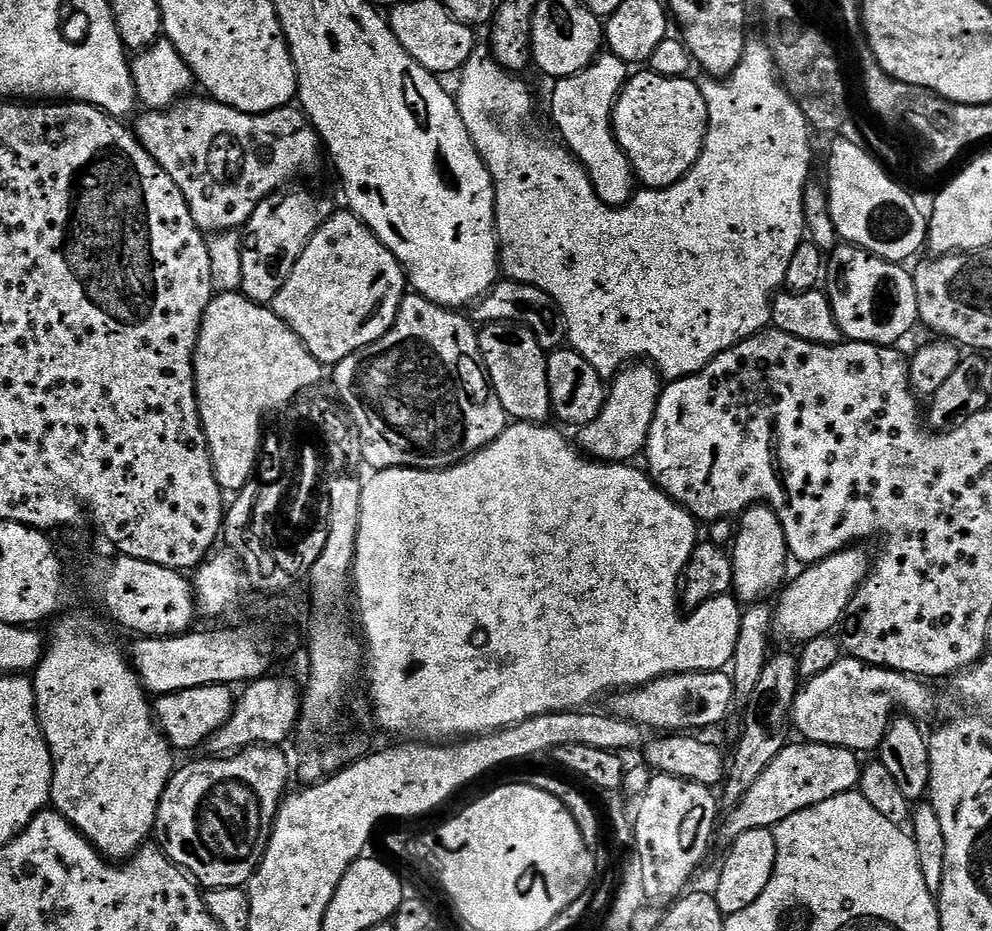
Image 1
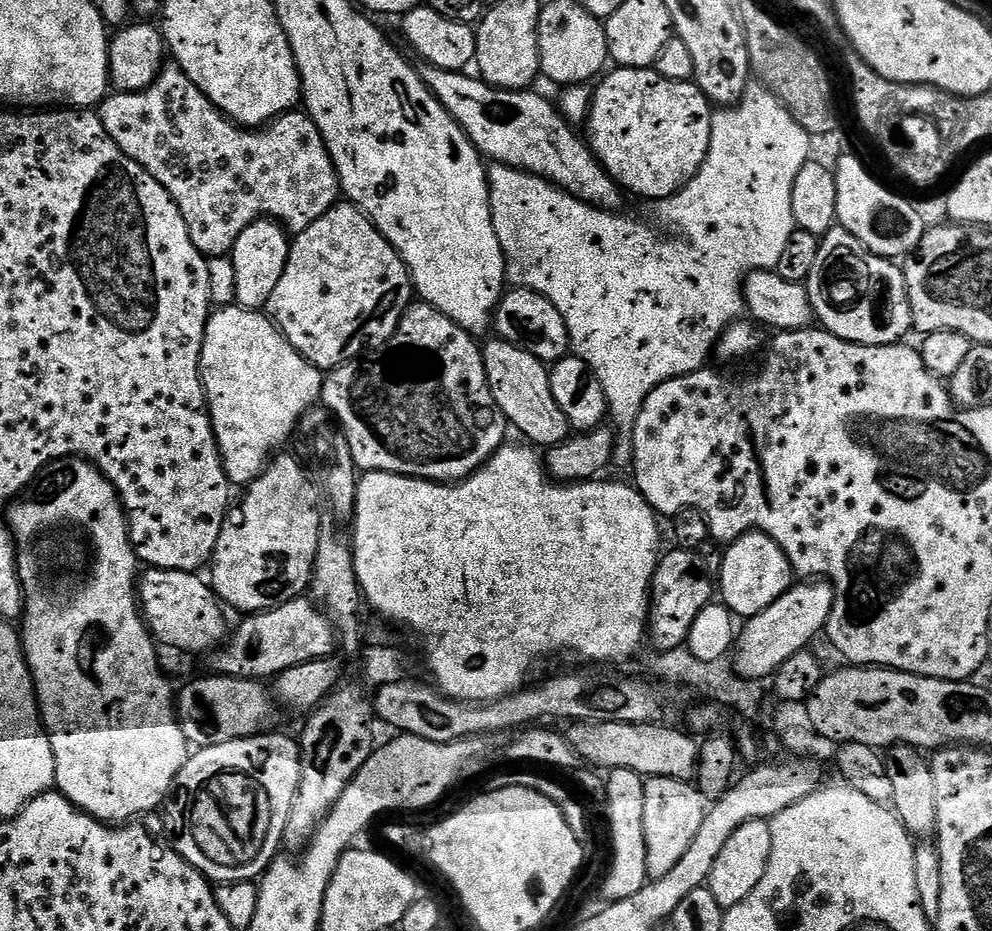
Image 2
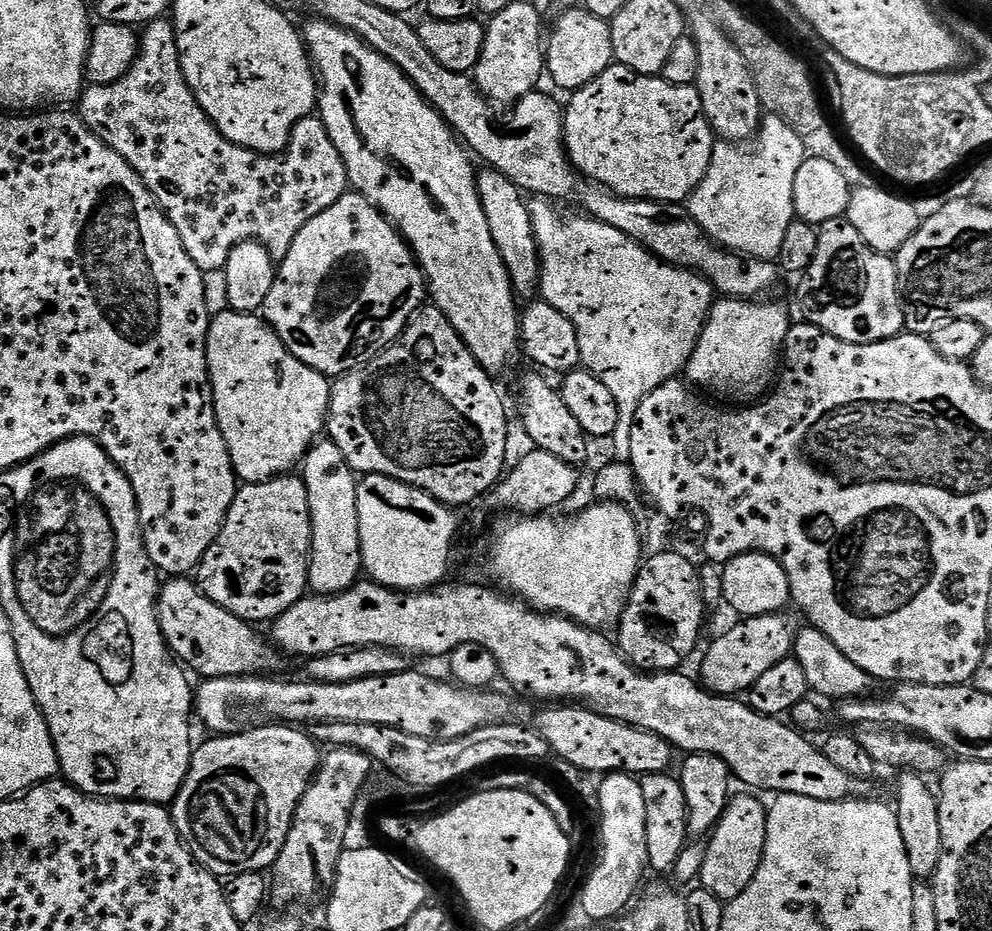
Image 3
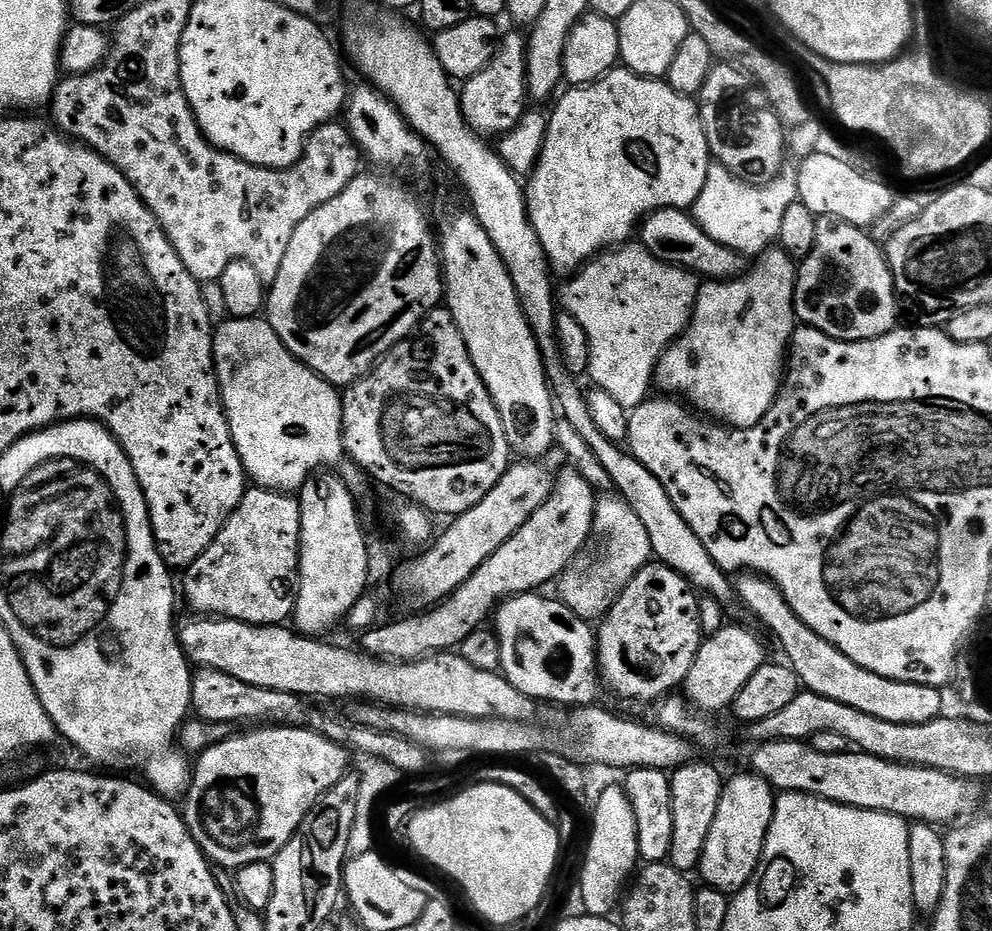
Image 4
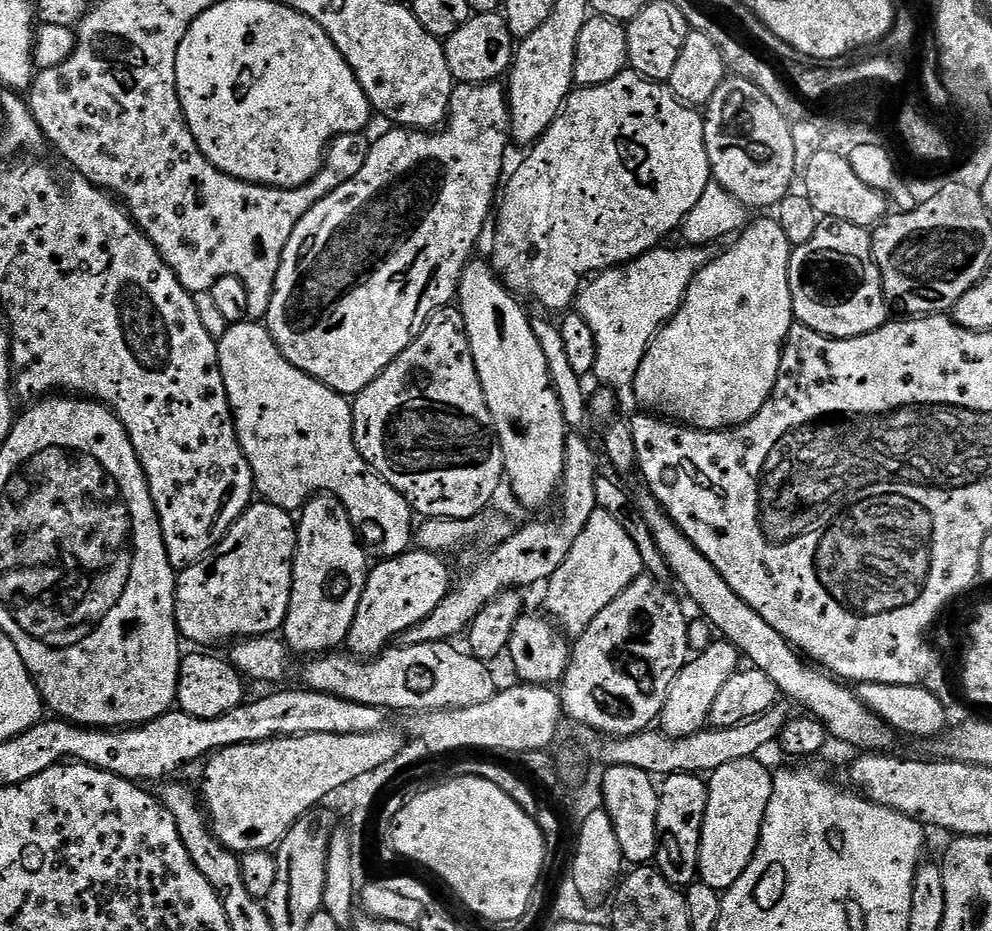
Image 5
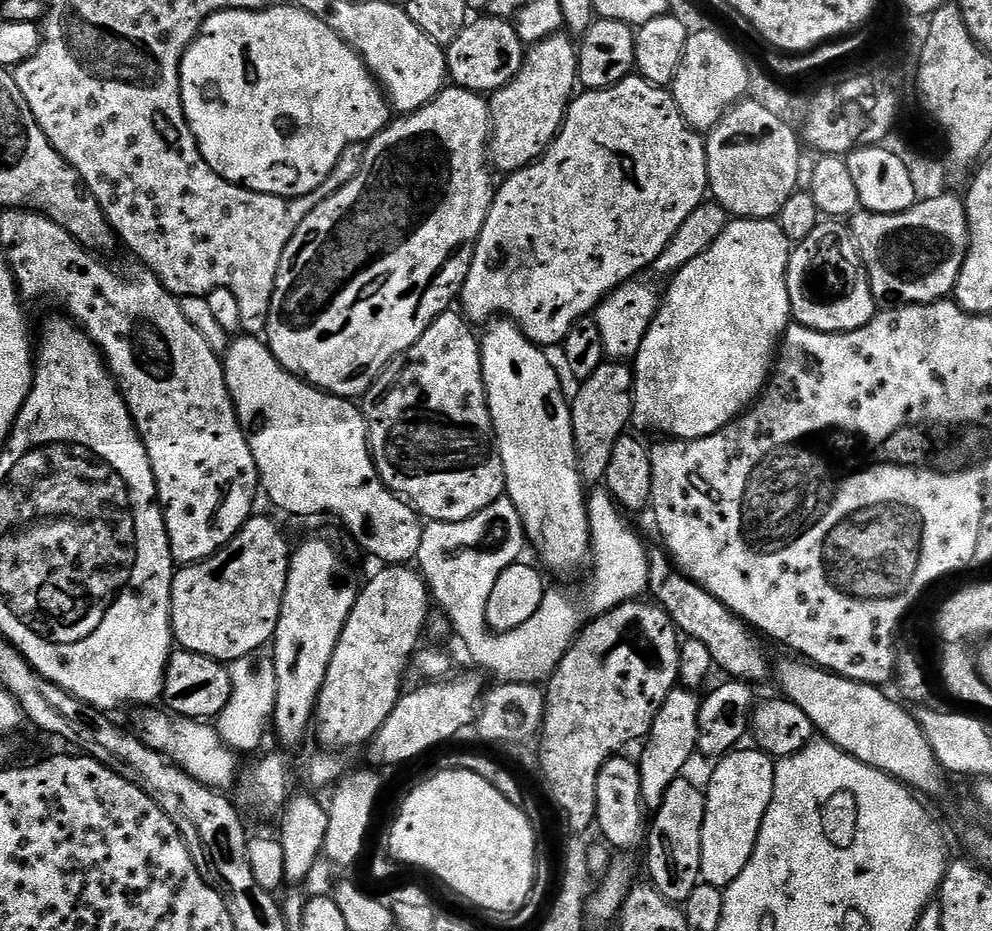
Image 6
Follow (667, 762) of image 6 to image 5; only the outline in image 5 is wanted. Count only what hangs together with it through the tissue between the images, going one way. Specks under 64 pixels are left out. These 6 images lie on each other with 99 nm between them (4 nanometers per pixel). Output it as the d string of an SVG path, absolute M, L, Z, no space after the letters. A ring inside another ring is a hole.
M713 639L708 649L697 652L674 678L674 686L670 686L670 694L666 694L666 702L660 711L659 731L674 739L689 736L702 731L709 723L708 715L714 706L714 698L722 691L722 686L730 682L730 678L741 667L742 657L729 640Z

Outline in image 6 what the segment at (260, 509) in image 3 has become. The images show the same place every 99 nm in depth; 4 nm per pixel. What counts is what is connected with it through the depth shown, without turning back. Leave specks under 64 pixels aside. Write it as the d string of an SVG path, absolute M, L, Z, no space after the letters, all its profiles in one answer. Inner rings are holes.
M254 514L242 526L242 530L238 530L236 537L225 548L220 549L219 552L208 557L208 559L201 560L199 564L189 564L181 567L172 578L172 635L175 643L185 652L202 654L206 658L214 658L221 662L231 662L243 656L251 656L267 649L273 643L273 636L279 622L279 612L282 610L283 594L287 584L289 557L290 546L288 548L288 540L284 537L283 530L270 517Z

